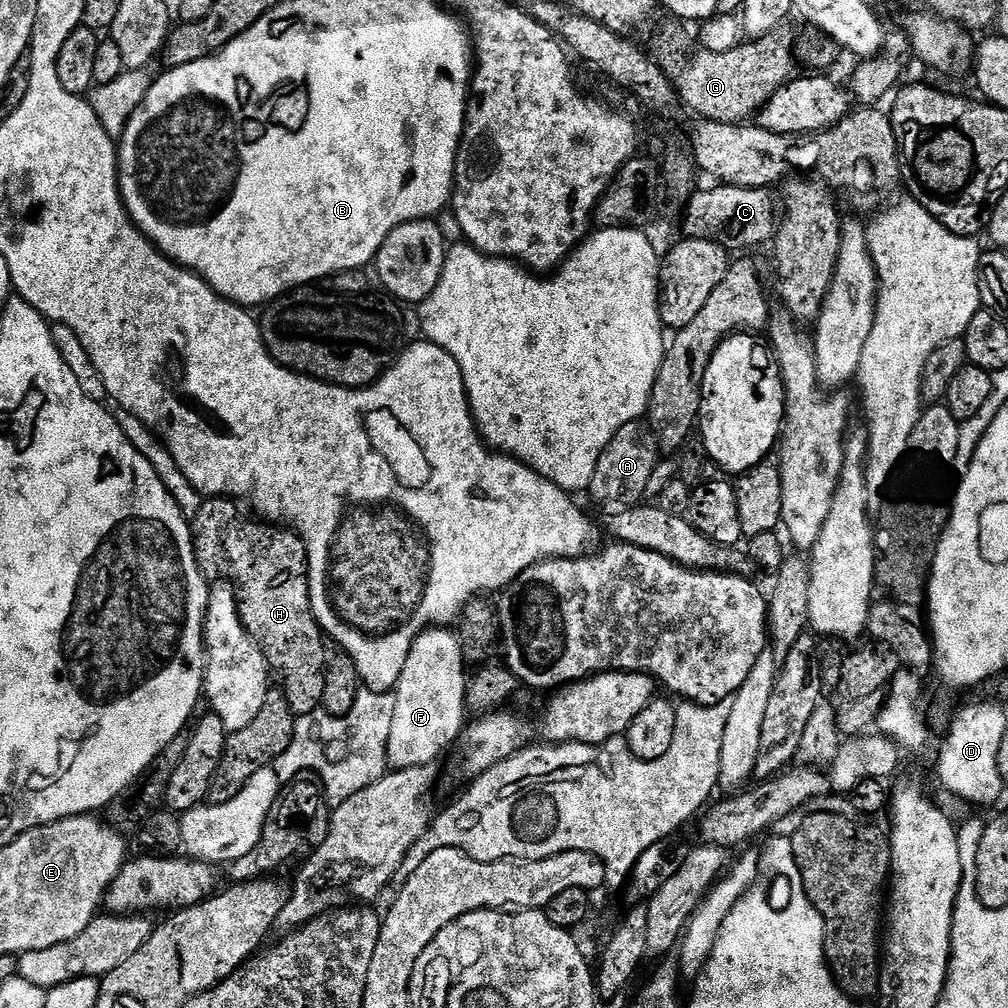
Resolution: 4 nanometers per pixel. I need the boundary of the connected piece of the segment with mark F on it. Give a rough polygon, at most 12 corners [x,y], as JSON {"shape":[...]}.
{"shape":[[416,636],[396,683],[388,760],[437,761],[466,727],[466,657]]}

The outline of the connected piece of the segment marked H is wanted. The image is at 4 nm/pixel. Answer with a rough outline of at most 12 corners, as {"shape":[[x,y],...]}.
{"shape":[[197,510],[194,551],[221,572],[293,713],[321,707],[323,635],[304,541]]}

